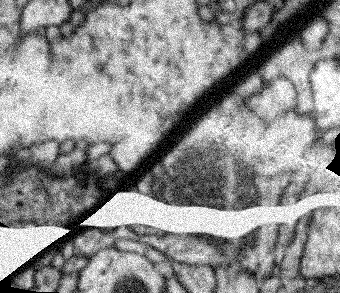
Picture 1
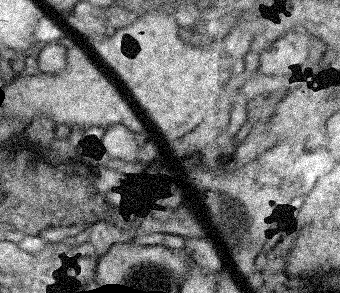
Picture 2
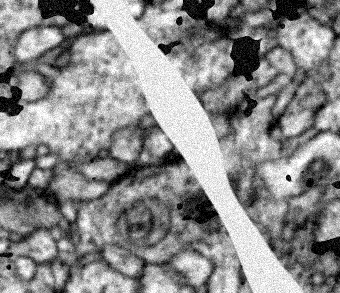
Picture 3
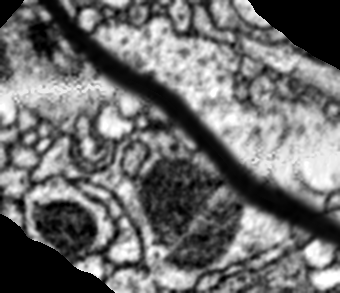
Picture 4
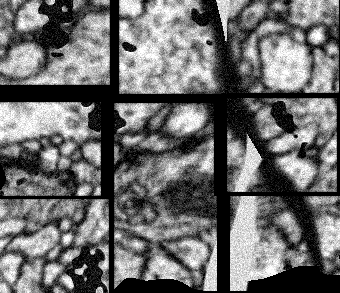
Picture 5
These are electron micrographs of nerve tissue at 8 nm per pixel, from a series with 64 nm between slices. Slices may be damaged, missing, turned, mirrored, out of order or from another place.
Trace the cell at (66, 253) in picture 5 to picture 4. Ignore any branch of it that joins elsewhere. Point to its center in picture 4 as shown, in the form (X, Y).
(20, 158)

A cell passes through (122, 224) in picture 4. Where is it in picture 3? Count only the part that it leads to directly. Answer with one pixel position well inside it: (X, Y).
(198, 268)

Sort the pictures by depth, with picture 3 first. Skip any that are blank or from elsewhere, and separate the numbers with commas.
3, 5, 1, 2, 4

